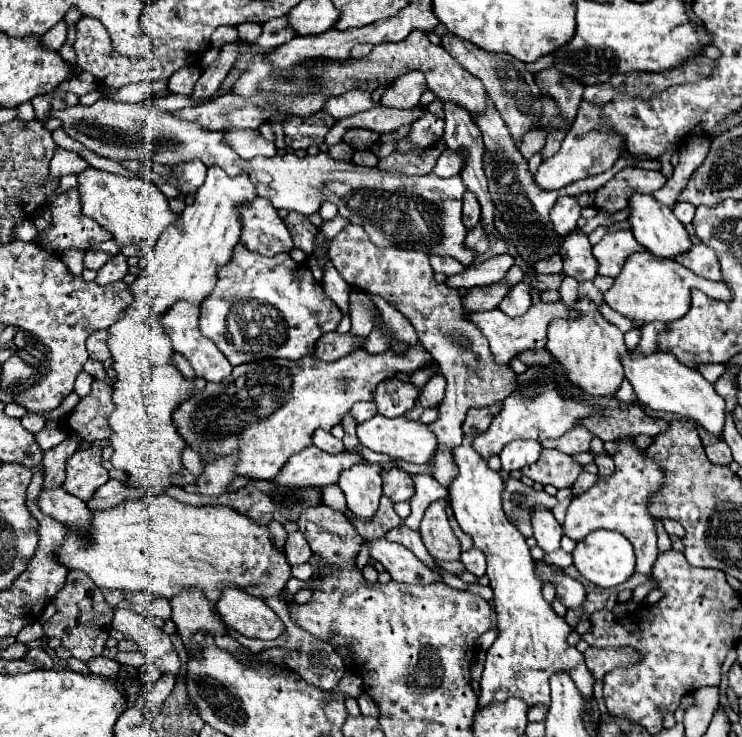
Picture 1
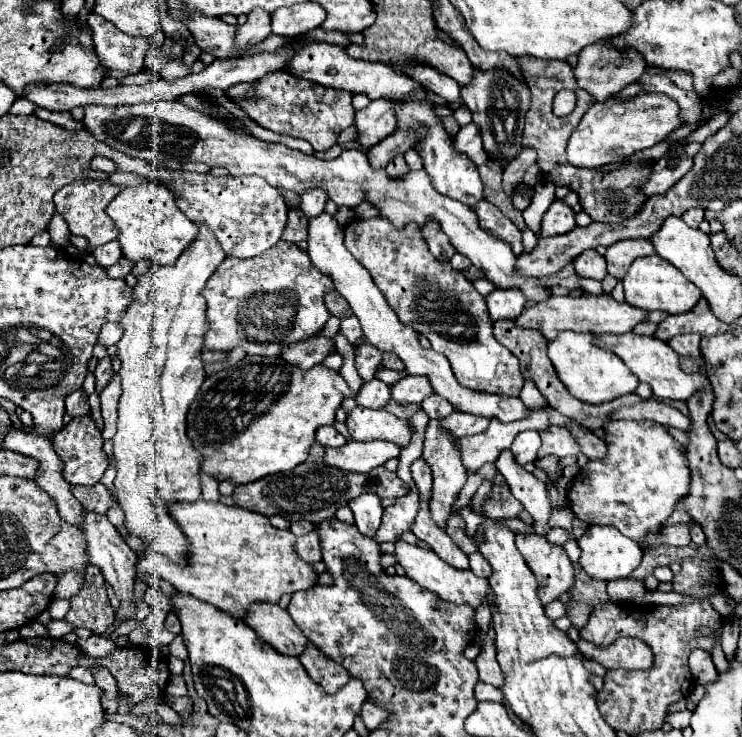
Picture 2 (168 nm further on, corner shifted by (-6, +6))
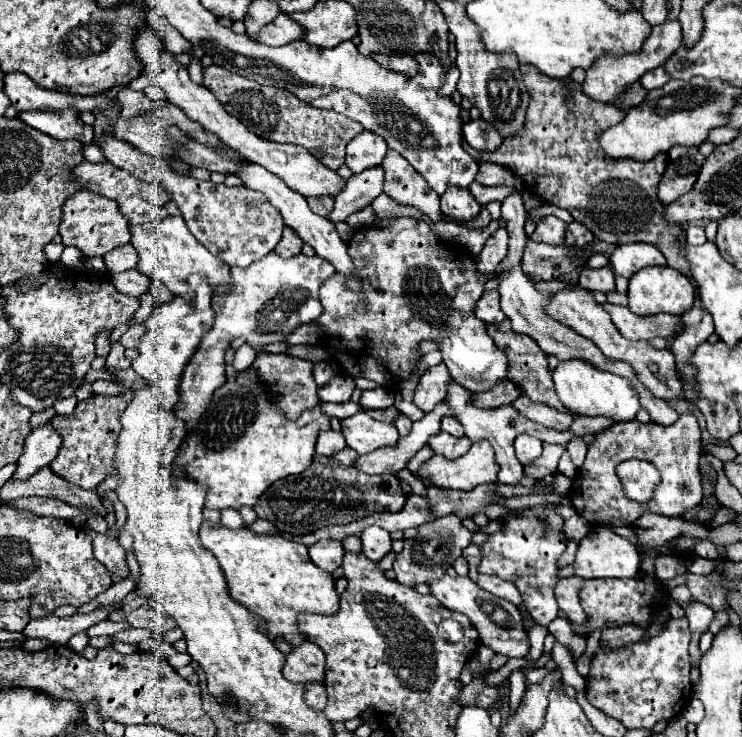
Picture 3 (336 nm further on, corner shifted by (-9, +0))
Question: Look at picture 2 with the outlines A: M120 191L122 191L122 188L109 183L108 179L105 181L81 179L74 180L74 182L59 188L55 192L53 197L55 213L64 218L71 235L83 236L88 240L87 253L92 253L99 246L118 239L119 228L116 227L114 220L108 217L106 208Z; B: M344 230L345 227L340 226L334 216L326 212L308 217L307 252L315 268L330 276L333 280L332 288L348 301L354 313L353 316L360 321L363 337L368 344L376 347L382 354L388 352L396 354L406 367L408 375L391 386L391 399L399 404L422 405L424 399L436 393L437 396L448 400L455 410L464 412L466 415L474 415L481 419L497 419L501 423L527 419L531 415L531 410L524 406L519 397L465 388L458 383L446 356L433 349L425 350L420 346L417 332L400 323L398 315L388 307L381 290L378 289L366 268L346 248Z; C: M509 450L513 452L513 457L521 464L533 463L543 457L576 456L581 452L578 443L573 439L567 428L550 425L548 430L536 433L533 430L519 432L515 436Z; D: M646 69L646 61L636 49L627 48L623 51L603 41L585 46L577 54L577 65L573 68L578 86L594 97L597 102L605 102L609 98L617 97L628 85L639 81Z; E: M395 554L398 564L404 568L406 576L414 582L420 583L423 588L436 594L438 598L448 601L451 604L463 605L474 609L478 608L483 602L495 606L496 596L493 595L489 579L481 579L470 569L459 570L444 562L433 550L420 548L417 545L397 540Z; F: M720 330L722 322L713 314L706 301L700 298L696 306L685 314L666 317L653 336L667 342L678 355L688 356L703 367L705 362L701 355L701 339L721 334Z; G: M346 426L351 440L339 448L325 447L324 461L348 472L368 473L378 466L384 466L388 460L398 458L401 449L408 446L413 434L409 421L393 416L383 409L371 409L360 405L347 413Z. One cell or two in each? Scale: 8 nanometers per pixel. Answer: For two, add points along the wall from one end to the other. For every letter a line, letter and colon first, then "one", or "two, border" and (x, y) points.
A: one
B: two, border (408, 375), (425, 375), (434, 393)
C: two, border (539, 433), (540, 444), (536, 453), (537, 459)
D: one
E: one
F: two, border (702, 337), (694, 332), (679, 333), (672, 335), (666, 341)
G: two, border (351, 440), (360, 442), (386, 440), (392, 441), (401, 448)

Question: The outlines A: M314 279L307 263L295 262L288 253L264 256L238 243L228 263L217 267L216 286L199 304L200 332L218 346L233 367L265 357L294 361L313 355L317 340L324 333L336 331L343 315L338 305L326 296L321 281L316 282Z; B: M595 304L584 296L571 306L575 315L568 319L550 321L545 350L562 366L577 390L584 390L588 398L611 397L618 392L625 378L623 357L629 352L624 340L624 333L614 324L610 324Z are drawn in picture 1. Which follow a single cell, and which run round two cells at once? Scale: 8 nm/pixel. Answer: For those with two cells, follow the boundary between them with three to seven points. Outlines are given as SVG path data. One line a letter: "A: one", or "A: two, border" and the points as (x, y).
A: one
B: one

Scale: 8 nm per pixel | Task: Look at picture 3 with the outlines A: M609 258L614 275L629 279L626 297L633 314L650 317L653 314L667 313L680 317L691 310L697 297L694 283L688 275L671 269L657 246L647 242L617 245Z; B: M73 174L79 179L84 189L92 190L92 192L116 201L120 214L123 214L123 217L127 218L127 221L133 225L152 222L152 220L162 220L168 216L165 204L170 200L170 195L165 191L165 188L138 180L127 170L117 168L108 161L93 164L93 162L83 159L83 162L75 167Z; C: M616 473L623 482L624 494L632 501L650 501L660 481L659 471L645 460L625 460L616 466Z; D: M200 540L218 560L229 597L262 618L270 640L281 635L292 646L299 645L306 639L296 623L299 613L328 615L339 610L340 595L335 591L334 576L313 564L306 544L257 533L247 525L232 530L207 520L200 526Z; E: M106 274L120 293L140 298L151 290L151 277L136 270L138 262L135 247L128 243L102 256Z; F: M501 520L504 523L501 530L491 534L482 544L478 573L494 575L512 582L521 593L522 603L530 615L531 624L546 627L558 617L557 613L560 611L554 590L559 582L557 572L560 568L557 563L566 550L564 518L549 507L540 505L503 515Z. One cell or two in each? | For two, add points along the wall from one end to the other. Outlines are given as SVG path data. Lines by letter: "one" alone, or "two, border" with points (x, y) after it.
A: two, border (666, 265), (645, 266), (629, 279)
B: one
C: one
D: one
E: two, border (135, 269), (118, 271), (108, 276)
F: one

